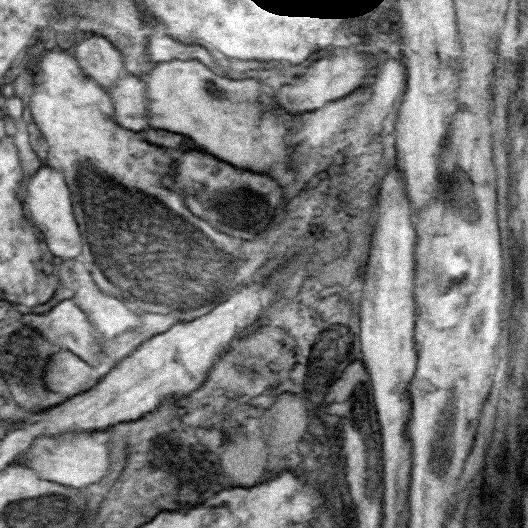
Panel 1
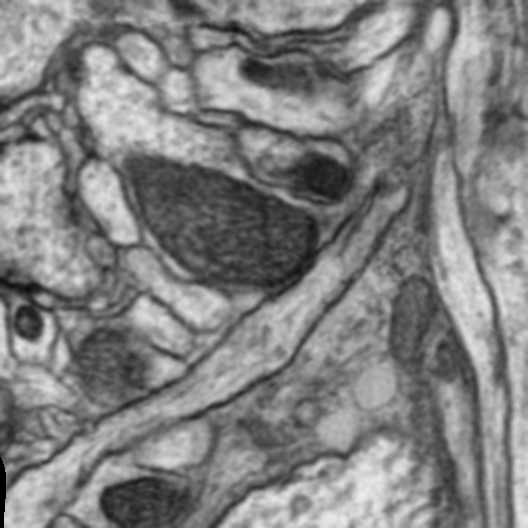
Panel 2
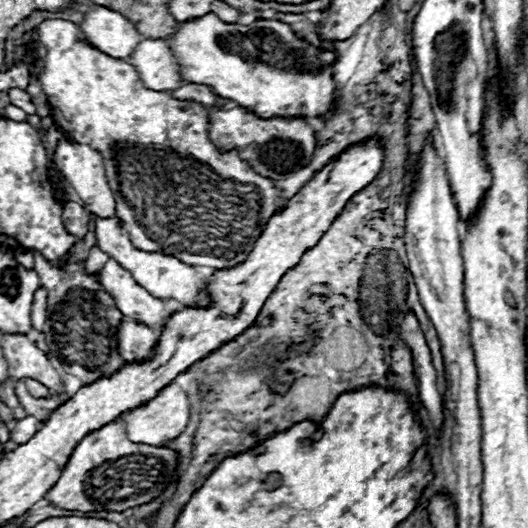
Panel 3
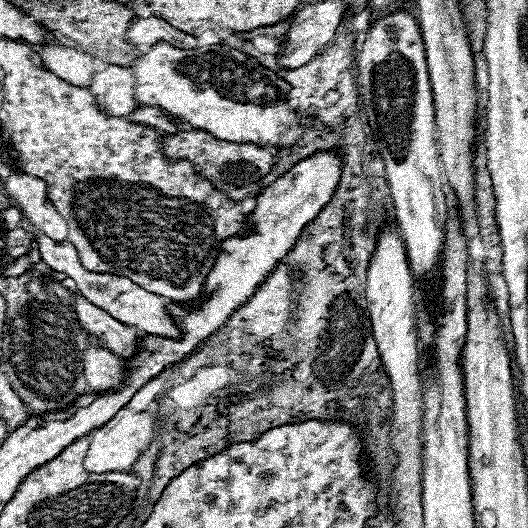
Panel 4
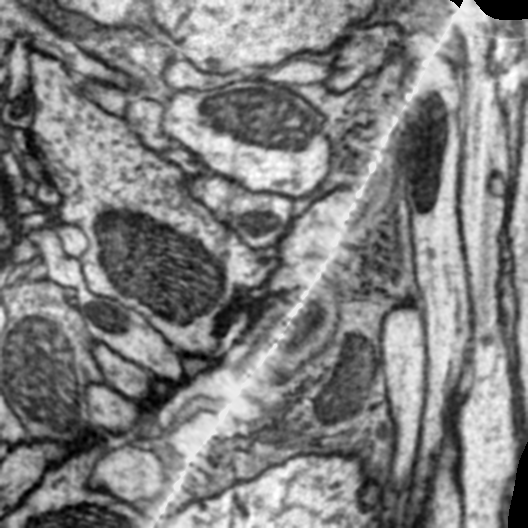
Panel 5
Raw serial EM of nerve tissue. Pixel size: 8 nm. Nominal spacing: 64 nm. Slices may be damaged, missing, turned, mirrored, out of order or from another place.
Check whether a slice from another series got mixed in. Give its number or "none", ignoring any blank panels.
none

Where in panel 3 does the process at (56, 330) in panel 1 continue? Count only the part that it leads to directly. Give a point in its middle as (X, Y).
(137, 303)

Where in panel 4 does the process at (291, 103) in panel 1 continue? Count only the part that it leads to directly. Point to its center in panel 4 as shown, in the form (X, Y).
(313, 27)

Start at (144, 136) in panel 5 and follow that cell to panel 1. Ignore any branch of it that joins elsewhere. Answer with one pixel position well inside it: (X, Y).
(129, 95)

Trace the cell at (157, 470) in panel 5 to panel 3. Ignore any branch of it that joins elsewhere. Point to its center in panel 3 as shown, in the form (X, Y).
(153, 423)

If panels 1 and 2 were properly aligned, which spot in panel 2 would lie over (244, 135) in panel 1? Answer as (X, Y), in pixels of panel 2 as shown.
(297, 105)

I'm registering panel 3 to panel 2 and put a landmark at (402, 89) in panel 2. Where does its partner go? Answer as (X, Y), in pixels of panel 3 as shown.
(373, 61)

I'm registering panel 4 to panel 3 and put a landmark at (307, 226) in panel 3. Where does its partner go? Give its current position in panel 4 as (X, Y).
(261, 253)

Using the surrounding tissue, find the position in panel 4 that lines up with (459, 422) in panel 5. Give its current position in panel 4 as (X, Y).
(455, 364)

